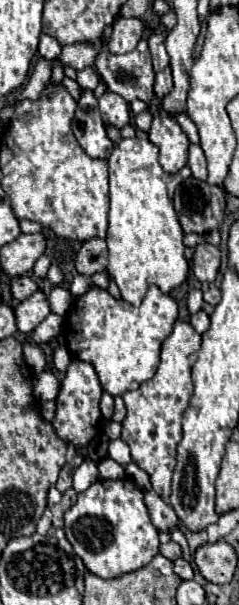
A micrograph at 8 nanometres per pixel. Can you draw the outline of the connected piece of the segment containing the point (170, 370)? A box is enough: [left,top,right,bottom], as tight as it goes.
[122,320,202,500]

